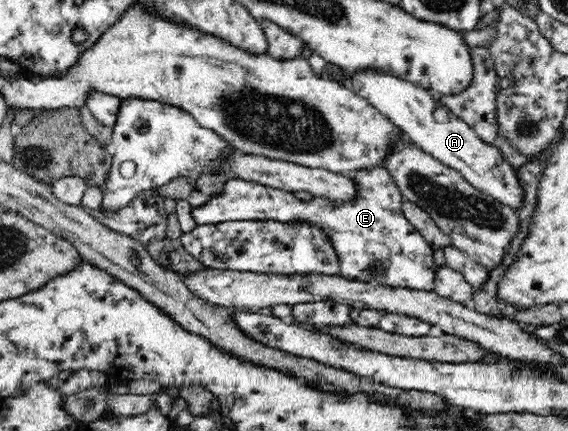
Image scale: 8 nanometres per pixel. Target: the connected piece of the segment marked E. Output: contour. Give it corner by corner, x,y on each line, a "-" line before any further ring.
385,166
351,175
358,184
359,195
351,202
343,202
342,209
328,209
326,198
303,201
296,198
294,192
228,177
222,193
211,196
200,207
194,207
192,217
197,225
229,220
275,220
281,223
306,220
308,224
323,228
330,236
340,262
339,271
345,278
390,288
430,291
438,271
432,259
434,250
405,217
405,200
395,179

